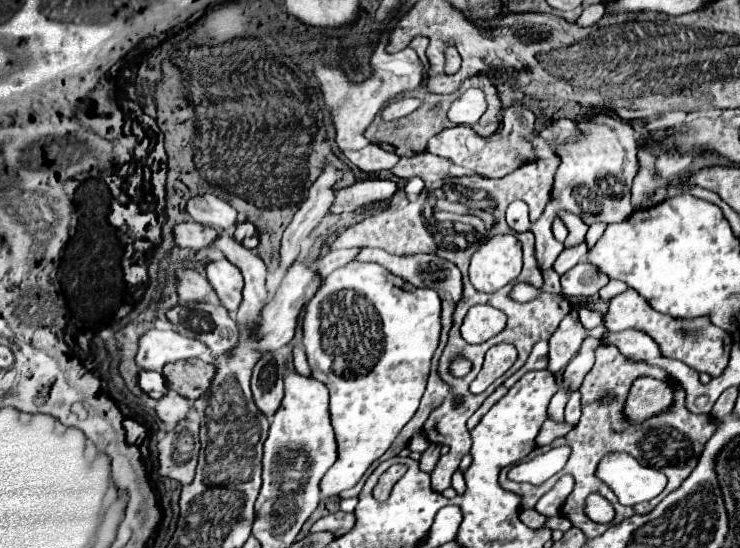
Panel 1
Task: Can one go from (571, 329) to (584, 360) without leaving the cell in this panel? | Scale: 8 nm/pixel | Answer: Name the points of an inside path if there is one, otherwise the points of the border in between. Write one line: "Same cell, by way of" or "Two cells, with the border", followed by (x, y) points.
Two cells, with the border (563, 371), (568, 366), (568, 363), (578, 354), (581, 344), (584, 342), (584, 339), (586, 337), (594, 336), (597, 340), (600, 340), (602, 343)

